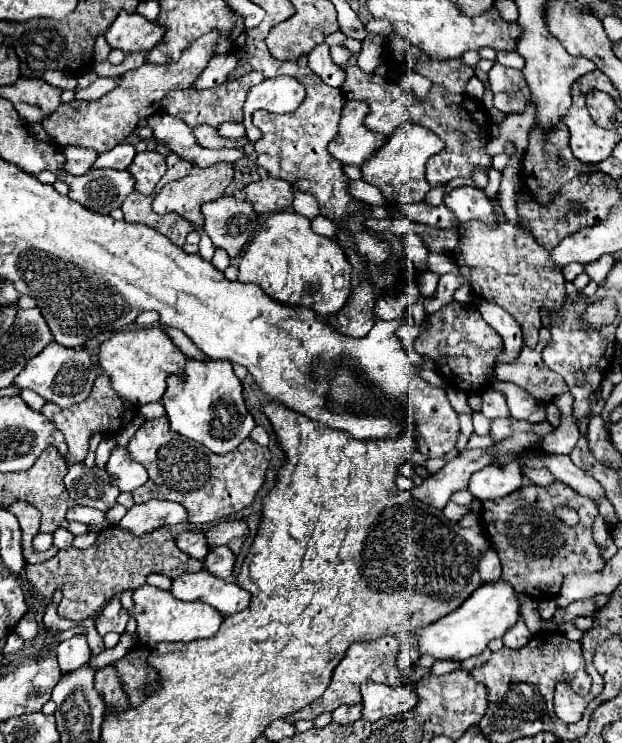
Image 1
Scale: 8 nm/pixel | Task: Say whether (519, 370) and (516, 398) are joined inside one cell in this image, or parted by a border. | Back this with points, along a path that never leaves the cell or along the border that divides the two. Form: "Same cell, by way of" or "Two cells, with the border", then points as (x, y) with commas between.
Two cells, with the border (494, 375), (500, 381), (509, 381), (524, 388), (533, 398), (545, 404)

